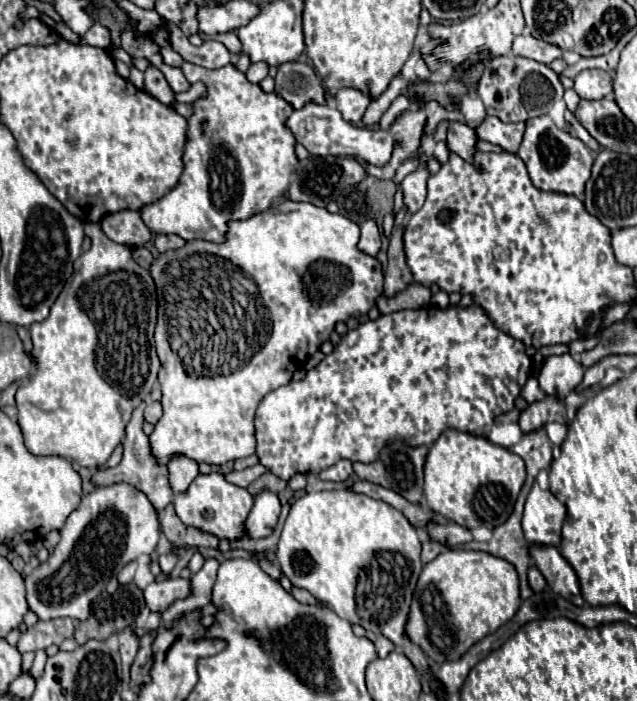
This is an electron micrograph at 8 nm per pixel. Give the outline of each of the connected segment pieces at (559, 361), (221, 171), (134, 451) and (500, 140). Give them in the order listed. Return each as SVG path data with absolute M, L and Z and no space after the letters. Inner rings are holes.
M571 354L549 356L545 358L545 364L541 368L539 386L547 396L563 400L581 384L583 372L585 368Z
M183 62L183 74L189 84L203 80L209 88L209 94L207 98L193 102L195 112L187 120L189 130L183 154L185 170L179 184L155 204L145 206L141 210L141 218L153 234L177 234L187 242L225 242L231 222L249 220L265 212L273 204L273 200L289 188L289 180L299 164L295 156L295 138L285 128L285 120L293 112L293 108L281 96L265 94L257 84L251 84L243 72L233 68L233 64L229 64L227 68L207 70Z
M141 404L133 412L133 418L127 424L127 436L123 440L123 458L121 458L121 462L115 468L107 468L103 472L93 472L93 482L97 486L111 486L115 482L127 482L127 484L135 486L137 490L141 490L151 500L155 510L161 510L173 500L173 492L171 492L169 482L167 482L167 468L159 468L159 464L155 464L155 458L151 456L149 438L143 432L143 408L145 408L145 404Z
M493 116L485 118L483 124L477 128L479 140L487 140L491 144L497 144L497 146L505 148L511 154L517 154L517 150L521 146L523 132L525 132L525 124L523 122L505 124L501 120L495 120Z

